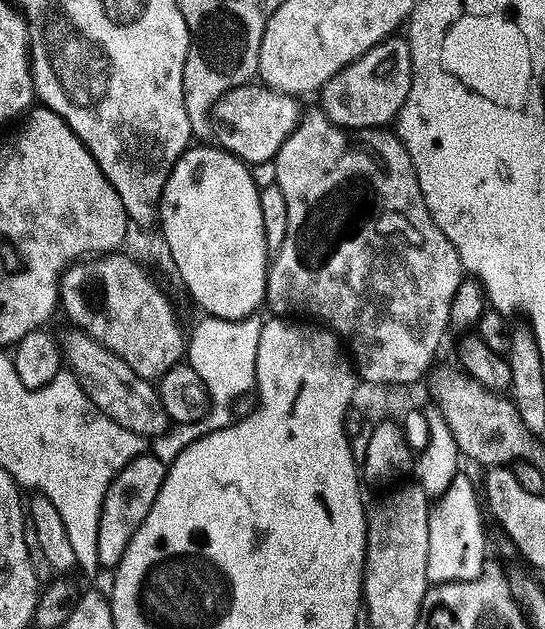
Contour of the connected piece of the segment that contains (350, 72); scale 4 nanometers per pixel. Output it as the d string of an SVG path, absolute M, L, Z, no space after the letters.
M400 35L385 37L358 60L339 70L321 88L320 107L341 128L383 128L392 125L411 90L413 67L409 45Z

